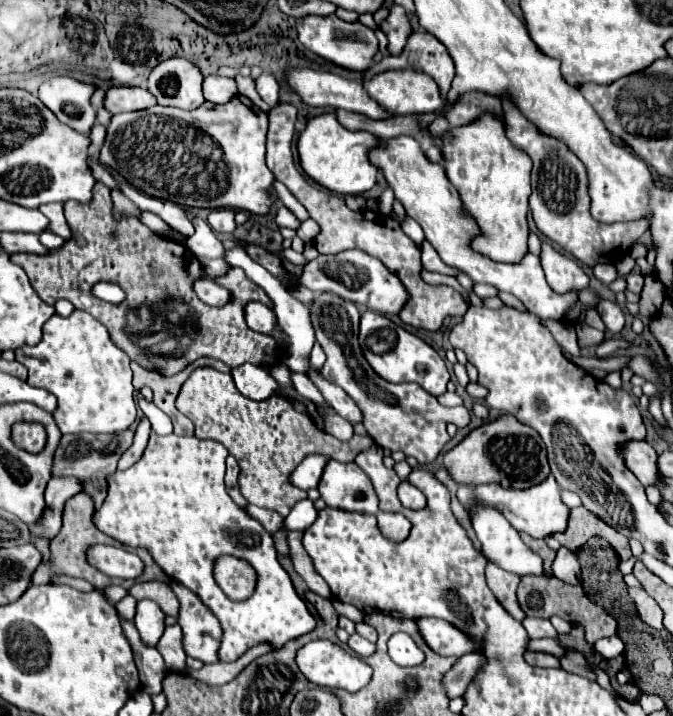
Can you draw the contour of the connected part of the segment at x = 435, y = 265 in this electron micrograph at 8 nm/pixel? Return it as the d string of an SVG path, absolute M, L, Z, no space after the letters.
M428 241L422 243L422 265L428 271L436 271L436 273L442 273L442 275L450 275L450 277L458 277L460 275L458 269L448 267L446 263L442 263L442 259L438 257L438 253L434 251L434 247Z

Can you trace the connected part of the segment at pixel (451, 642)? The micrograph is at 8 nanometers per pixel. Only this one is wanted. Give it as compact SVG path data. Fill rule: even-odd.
M424 617L424 619L418 619L416 623L426 645L438 655L462 657L464 653L470 653L476 647L470 637L466 637L460 629L456 629L444 619Z

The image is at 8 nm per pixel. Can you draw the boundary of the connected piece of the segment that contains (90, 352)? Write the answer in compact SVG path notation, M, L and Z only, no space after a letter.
M76 309L70 317L52 315L42 329L42 339L36 345L26 345L14 349L16 361L28 369L28 383L42 387L56 395L58 409L54 411L54 421L62 435L66 433L120 433L126 431L136 419L134 405L133 374L130 359L120 351L108 337L108 331L90 313Z

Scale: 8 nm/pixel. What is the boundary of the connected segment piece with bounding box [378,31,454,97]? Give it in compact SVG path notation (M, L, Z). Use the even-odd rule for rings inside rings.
M416 31L408 37L406 47L400 55L388 55L378 63L380 71L386 69L418 69L426 75L430 75L440 91L442 97L450 91L452 79L454 79L454 63L446 51L446 47L430 33Z

